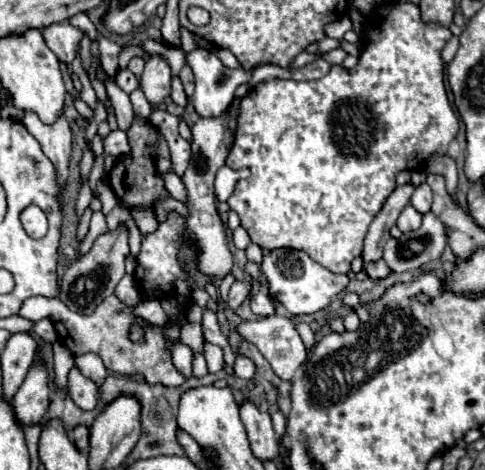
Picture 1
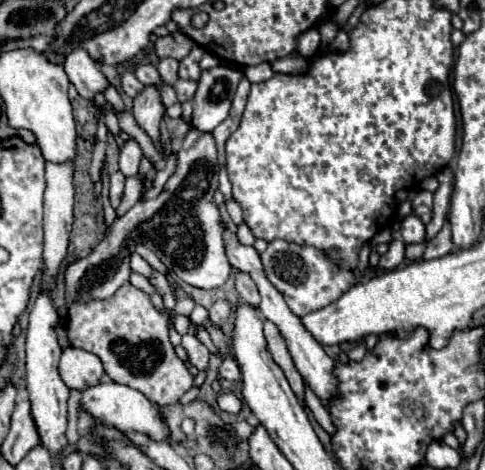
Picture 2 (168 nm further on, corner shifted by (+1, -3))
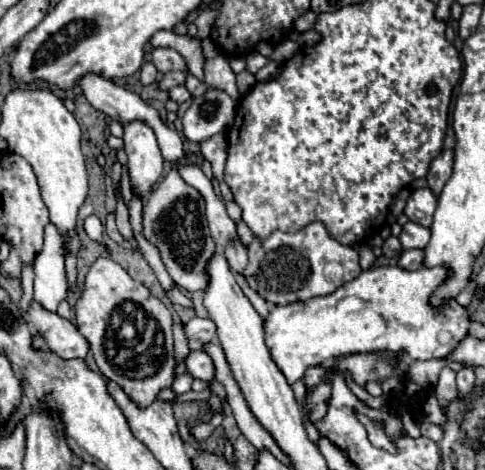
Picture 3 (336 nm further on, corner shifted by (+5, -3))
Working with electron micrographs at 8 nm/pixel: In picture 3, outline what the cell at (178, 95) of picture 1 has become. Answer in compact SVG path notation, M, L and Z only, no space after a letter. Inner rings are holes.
M153 48L151 62L155 64L155 68L161 74L167 74L167 72L173 72L173 70L185 70L187 68L187 64L181 58L181 54L175 52L173 48Z

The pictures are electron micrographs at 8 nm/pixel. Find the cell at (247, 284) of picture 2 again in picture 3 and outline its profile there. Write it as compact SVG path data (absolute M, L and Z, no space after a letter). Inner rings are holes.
M231 240L227 244L227 248L223 248L223 254L225 254L231 270L243 274L245 266L247 266L247 248L245 248L245 244L241 244L239 240Z

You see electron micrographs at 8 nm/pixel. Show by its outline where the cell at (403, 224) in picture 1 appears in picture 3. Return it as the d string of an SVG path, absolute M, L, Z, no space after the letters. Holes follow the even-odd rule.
M407 222L399 234L399 240L405 250L409 248L425 248L429 242L429 228L423 228L417 222Z

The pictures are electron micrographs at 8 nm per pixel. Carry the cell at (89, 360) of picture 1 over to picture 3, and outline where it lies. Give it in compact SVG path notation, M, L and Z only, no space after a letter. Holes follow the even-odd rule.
M31 300L27 310L29 322L35 330L45 338L47 348L53 350L61 358L85 358L87 356L87 340L79 334L77 326L61 318L57 312L47 312L39 302Z

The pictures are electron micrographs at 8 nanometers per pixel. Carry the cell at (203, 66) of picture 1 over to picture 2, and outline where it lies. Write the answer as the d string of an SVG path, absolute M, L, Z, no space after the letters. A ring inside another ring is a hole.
M231 66L203 70L197 82L197 92L193 96L191 124L203 132L213 132L215 126L227 118L241 78L243 74Z

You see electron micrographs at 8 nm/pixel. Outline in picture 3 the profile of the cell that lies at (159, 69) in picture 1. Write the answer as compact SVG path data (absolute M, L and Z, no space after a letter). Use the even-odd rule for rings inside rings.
M131 122L125 128L125 154L127 172L131 180L131 192L137 198L145 198L163 172L163 156L159 152L153 130L143 122Z

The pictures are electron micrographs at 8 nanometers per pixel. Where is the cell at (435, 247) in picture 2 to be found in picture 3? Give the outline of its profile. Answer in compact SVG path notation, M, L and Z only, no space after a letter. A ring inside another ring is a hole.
M403 250L397 260L397 266L403 270L415 270L421 264L423 264L423 250Z

